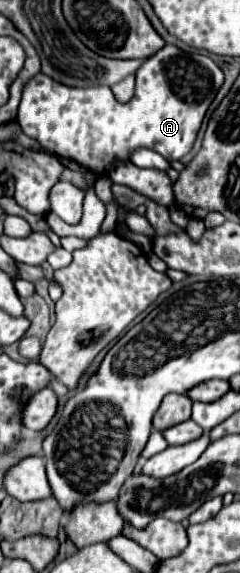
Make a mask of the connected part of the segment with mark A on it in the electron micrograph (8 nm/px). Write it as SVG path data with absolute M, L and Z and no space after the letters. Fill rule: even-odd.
M164 45L152 57L148 57L142 67L136 71L136 95L128 103L118 103L110 91L110 87L66 87L44 73L32 77L22 93L22 101L18 107L18 125L22 131L36 139L48 151L70 157L84 165L86 169L98 173L100 177L108 177L114 161L128 161L130 153L138 147L152 149L160 153L166 161L182 159L194 145L196 133L202 125L202 119L216 97L216 91L224 83L222 69L206 55L184 51L176 45Z

